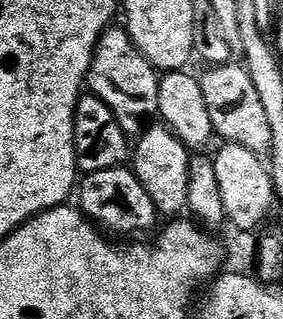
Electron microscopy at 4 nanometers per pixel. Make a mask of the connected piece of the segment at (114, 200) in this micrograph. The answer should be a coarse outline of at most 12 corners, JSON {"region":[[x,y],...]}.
{"region":[[127,166],[78,183],[89,220],[120,235],[148,231],[156,202]]}

